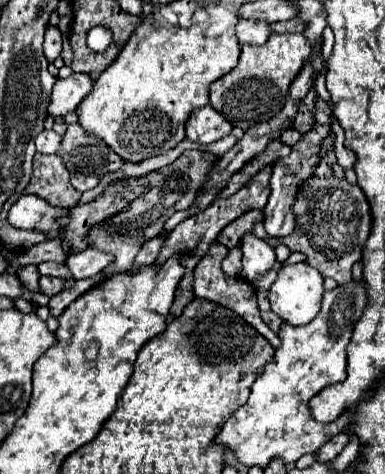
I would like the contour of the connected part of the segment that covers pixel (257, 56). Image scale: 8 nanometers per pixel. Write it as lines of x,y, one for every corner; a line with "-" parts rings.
272,33
264,45
242,45
238,65
210,87
210,107
242,131
276,117
284,107
292,81
298,77
310,53
312,43
302,33

